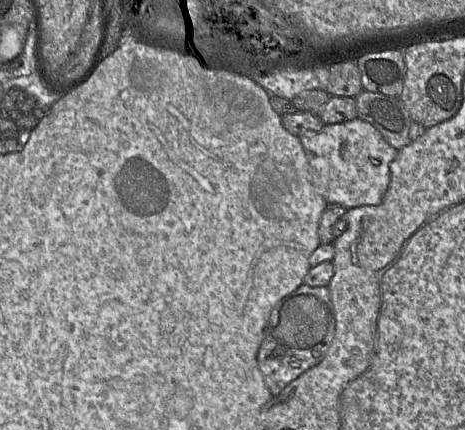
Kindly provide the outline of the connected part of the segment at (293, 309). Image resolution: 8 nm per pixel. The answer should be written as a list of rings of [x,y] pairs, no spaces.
[[[300,285],[282,298],[271,310],[258,350],[258,366],[272,396],[307,369],[318,364],[327,354],[335,337],[335,317],[328,285]]]

